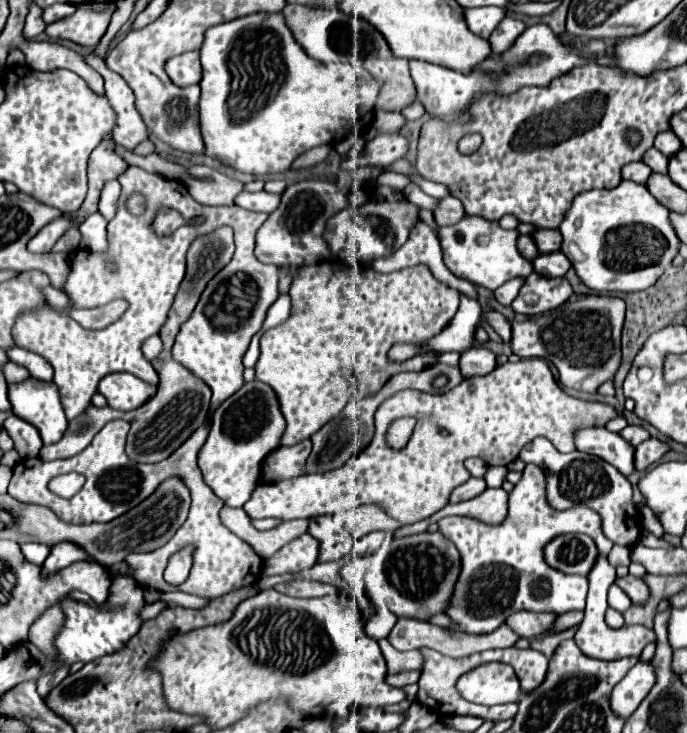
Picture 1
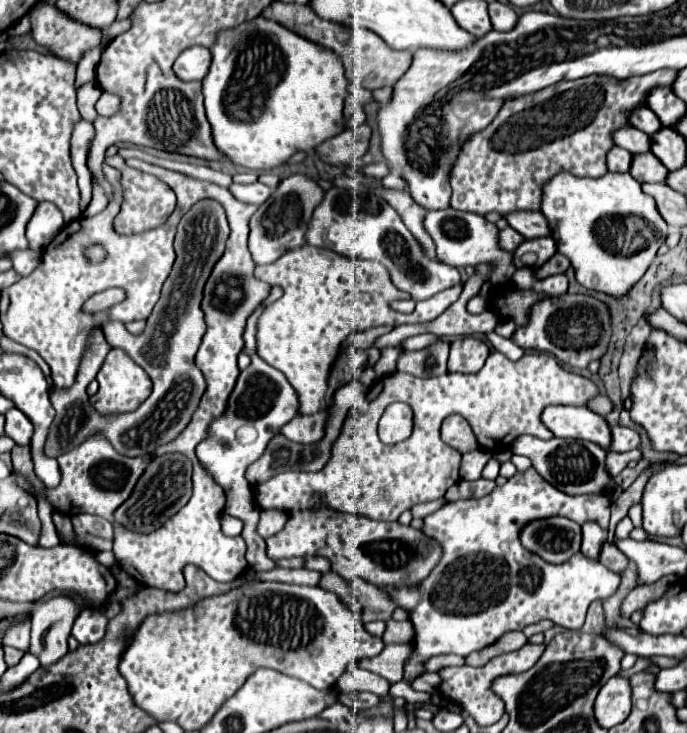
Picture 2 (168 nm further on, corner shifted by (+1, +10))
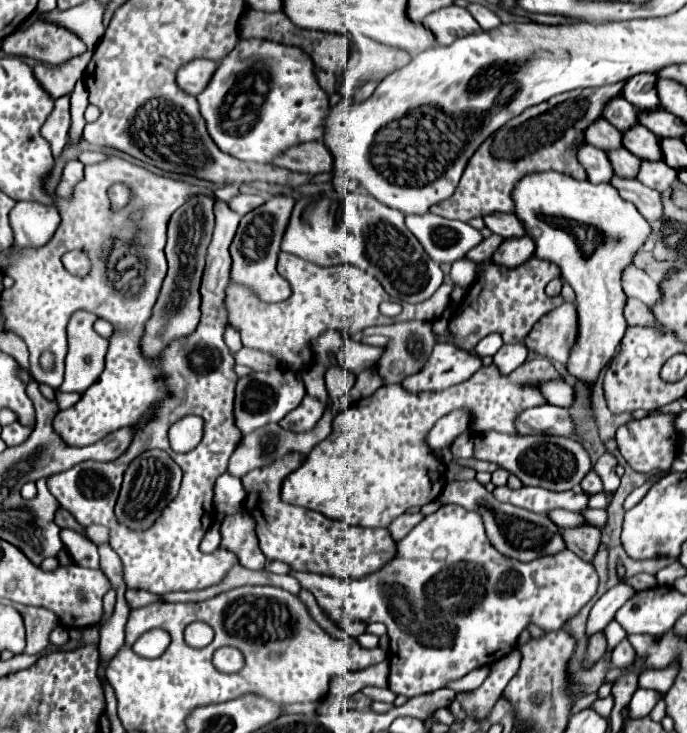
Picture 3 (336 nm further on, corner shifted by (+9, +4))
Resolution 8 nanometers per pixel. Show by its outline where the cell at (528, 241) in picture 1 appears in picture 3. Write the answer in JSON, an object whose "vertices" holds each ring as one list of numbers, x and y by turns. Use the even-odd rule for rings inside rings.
{"vertices":[[492,234,490,238,484,238,476,248,472,248,472,252,468,252,468,260,472,260,472,262,482,262,482,260,486,260,486,258,492,258,492,254,494,254,494,250,500,246,500,242,502,242,504,238,502,236,496,236,496,234]]}

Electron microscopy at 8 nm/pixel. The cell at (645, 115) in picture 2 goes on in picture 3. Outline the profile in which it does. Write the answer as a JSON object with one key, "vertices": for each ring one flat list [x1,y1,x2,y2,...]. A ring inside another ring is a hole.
{"vertices":[[616,96,612,98,606,106,604,106,604,112,602,116,612,124,616,126,620,132,632,128,638,124,638,112,636,108,632,108,632,104,628,104,622,96]]}

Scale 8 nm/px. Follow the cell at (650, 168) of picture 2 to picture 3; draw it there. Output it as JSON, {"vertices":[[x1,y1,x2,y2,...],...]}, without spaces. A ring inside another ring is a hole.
{"vertices":[[616,148,616,150,608,150,608,160,614,168,616,176,624,176,624,178,634,178,640,170,640,158,632,156,632,152,628,152,626,148]]}

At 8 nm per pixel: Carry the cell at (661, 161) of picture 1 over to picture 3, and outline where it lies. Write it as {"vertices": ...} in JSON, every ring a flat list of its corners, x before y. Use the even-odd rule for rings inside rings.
{"vertices":[[604,118,596,120,596,124,590,124,584,130,584,140,602,150,614,150,614,148,622,146,620,130,612,128,612,124,608,124,608,120,604,120]]}

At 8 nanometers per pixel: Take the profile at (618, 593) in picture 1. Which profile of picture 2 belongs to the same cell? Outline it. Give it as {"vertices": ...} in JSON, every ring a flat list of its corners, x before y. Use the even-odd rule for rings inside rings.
{"vertices":[[528,468,526,472,518,472,516,476,512,476,504,486,494,488,494,492,484,498,446,502,440,510,424,518,424,528,422,528,424,534,438,540,444,548,440,564,420,586,398,588,398,590,386,588,392,600,400,608,406,608,410,612,410,620,416,628,416,638,414,638,416,654,406,662,404,668,406,680,414,680,418,674,422,674,424,672,422,662,434,654,466,656,472,650,496,642,504,632,524,630,528,624,534,624,544,618,552,620,558,626,580,630,590,602,606,600,618,590,621,577,582,554,576,554,572,560,564,564,548,564,540,556,534,556,530,550,524,550,520,542,520,530,526,526,526,522,550,516,570,518,579,525,585,522,598,522,607,530,610,520,610,498,596,494,588,496,562,494,550,482,546,482,534,468]]}

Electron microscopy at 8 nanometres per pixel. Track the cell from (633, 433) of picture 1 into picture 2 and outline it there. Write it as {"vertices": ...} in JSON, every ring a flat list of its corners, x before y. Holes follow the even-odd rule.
{"vertices":[[616,424,612,428,612,448,610,450,616,450,616,452,626,452,626,450,632,450,640,444,640,434,632,428,626,428,626,426,620,426]]}

